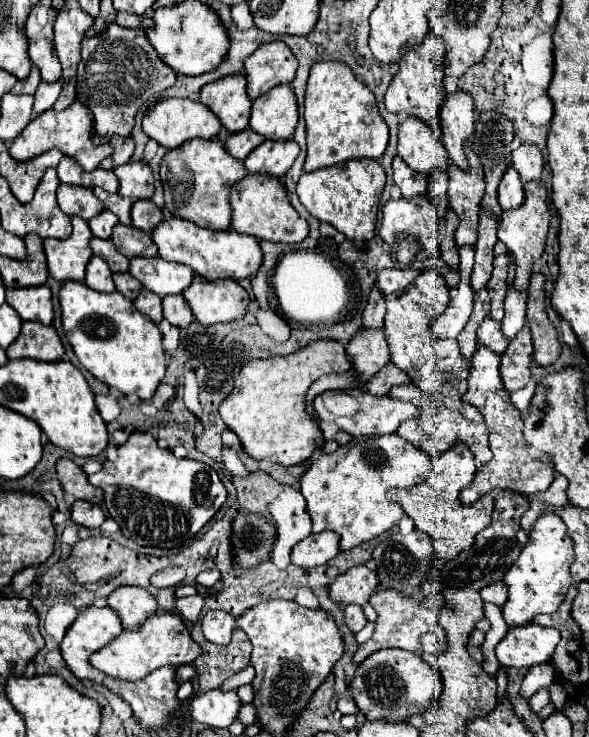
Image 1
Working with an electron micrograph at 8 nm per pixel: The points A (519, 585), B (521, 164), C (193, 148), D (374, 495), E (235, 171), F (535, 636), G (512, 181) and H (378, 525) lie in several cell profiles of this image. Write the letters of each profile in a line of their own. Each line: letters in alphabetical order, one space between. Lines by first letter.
A
B
C E
D H
F
G

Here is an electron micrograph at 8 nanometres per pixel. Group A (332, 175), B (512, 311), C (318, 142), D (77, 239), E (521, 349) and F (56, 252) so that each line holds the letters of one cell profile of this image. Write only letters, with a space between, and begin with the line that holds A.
A
B
C
D F
E

